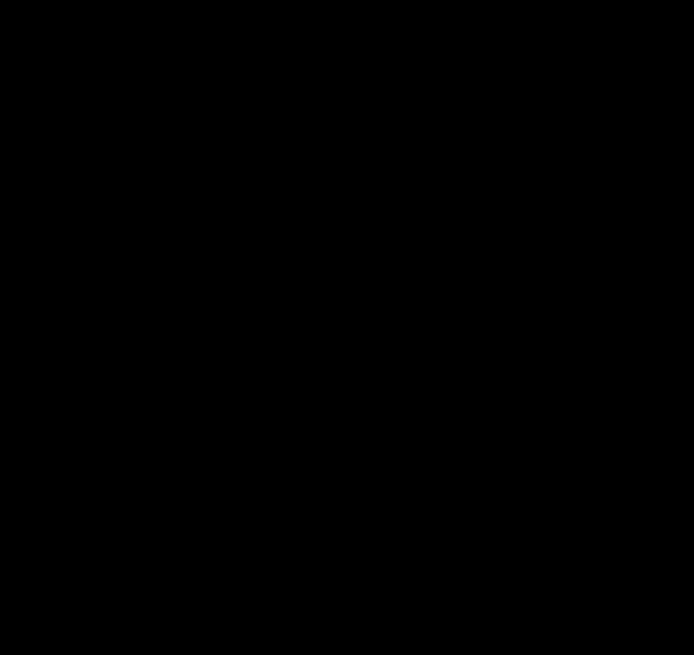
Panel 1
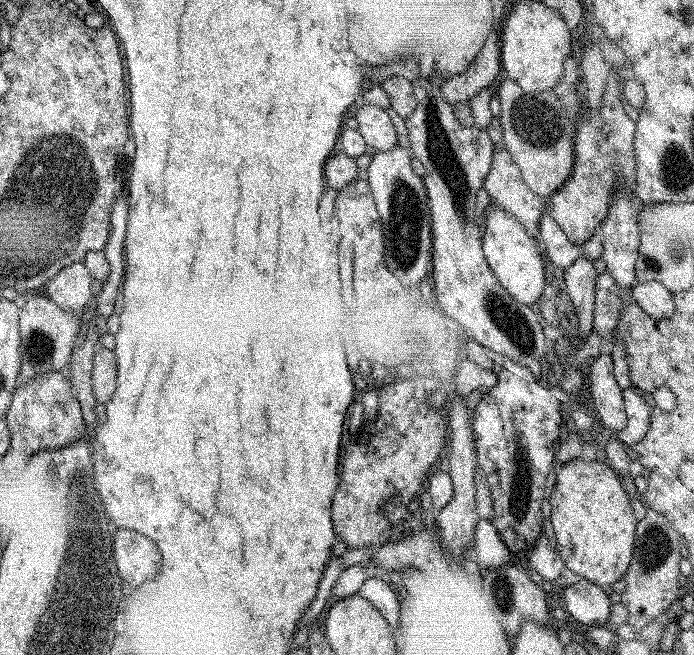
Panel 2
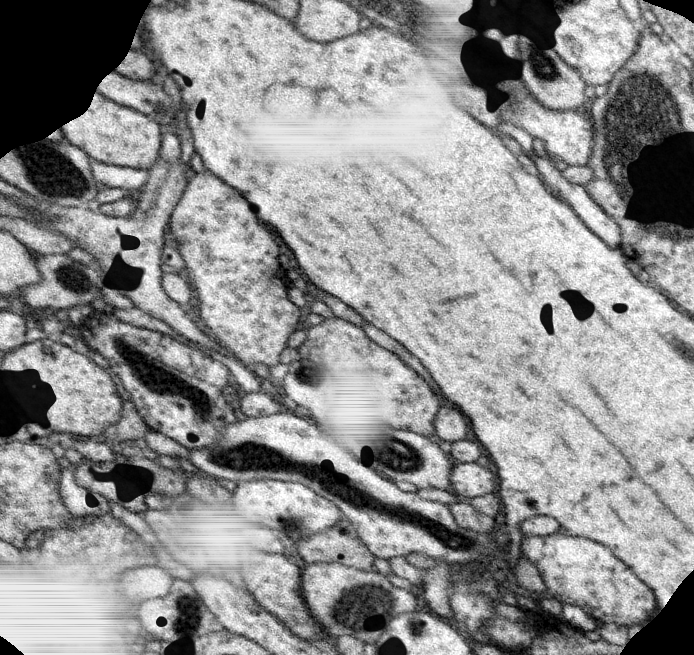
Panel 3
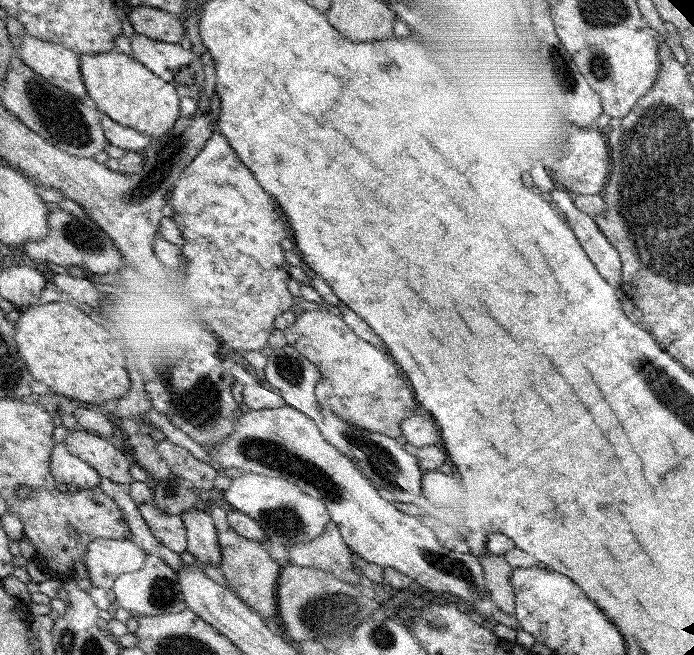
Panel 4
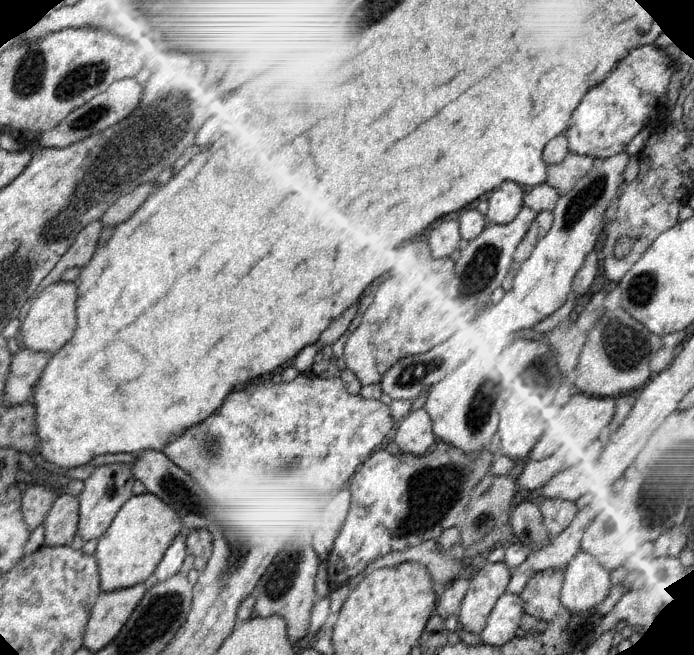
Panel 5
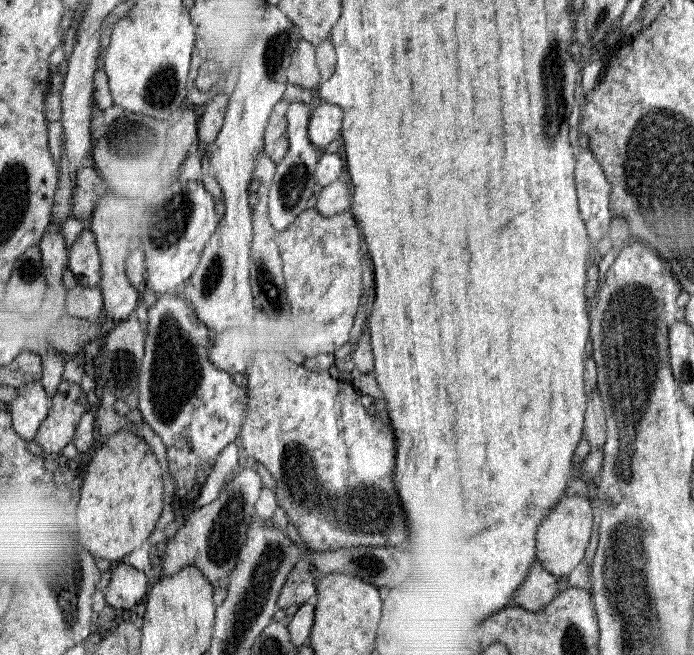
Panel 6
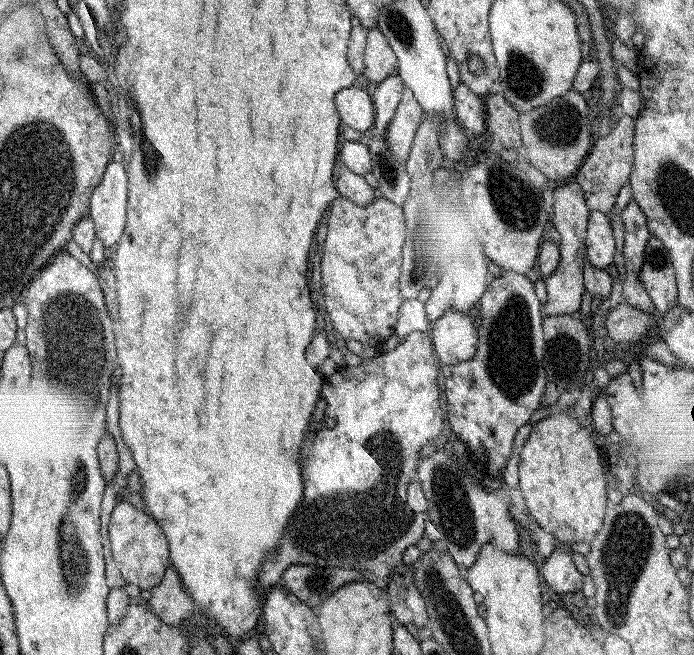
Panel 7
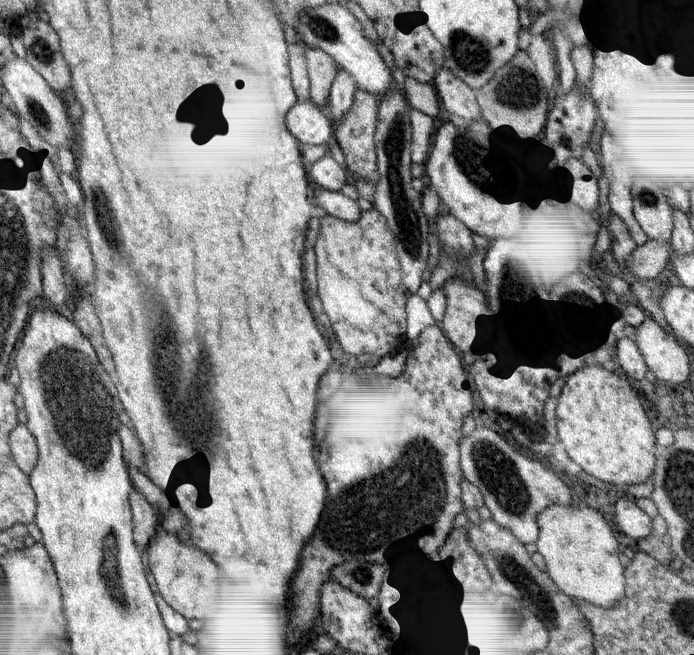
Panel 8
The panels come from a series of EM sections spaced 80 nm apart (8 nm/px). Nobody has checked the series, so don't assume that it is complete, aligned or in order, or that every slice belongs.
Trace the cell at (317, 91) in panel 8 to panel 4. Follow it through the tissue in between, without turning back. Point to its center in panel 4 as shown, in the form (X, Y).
(497, 573)

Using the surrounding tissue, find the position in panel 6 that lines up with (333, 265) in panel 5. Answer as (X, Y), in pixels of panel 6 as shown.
(411, 296)

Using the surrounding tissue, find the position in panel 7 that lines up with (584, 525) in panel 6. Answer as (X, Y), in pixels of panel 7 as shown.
(118, 539)

